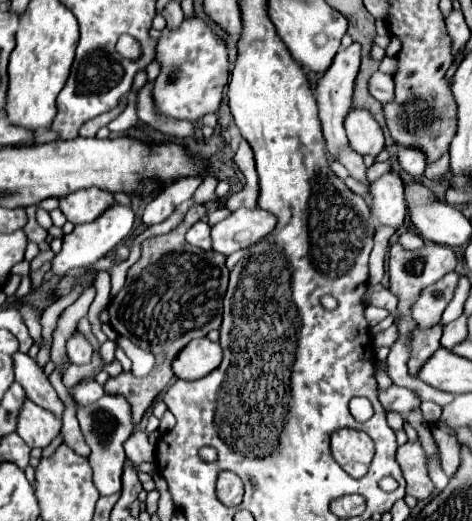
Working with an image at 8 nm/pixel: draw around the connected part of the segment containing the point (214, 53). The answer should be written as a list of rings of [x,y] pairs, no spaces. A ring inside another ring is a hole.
[[[184,18],[178,28],[164,28],[156,46],[156,62],[160,62],[160,74],[154,80],[154,108],[158,116],[168,116],[186,122],[198,122],[206,114],[220,110],[224,88],[230,76],[230,60],[226,42],[214,32],[214,28],[198,18]]]

